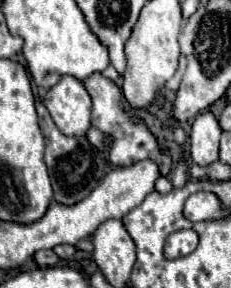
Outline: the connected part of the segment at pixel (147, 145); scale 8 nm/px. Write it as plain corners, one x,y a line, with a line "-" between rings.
99,72
89,76
83,84
85,84
85,88
87,88
87,92
89,92
91,100
93,100
91,124
113,138
111,148
109,148
109,160
115,166
131,166
131,164
135,164
139,160
153,160
159,166
161,176
169,176
169,172
171,172
171,156
169,156
169,152
159,144
159,140
155,140
155,136
149,132
149,128
145,126
143,120
137,120
135,116
131,116
123,108
121,88
113,80
107,80

